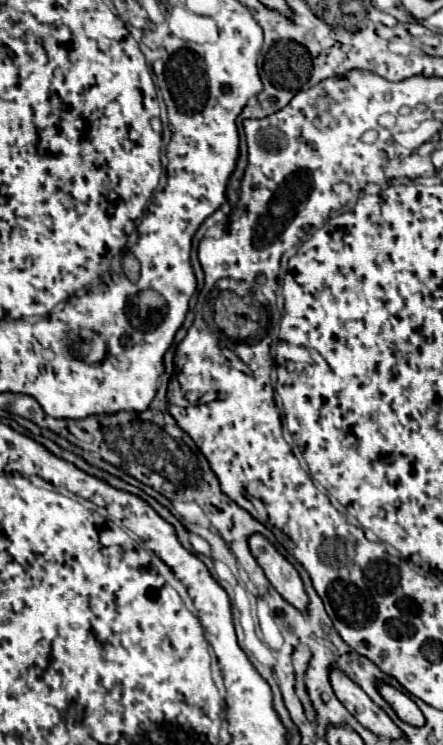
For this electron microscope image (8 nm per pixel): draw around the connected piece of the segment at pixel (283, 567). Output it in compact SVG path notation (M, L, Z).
M252 533L248 537L248 547L250 547L250 553L254 555L256 563L262 567L264 575L272 583L272 587L288 603L292 603L296 609L304 611L306 605L308 605L308 597L306 597L306 591L304 591L302 579L300 579L298 571L292 567L292 563L288 563L276 551L276 547L260 533Z

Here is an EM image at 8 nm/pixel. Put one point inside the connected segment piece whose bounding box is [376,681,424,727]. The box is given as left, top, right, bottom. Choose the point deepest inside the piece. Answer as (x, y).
(404, 707)

